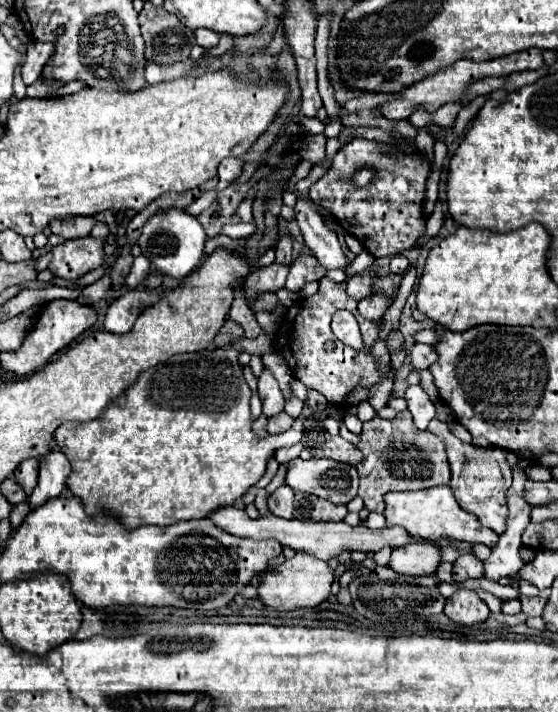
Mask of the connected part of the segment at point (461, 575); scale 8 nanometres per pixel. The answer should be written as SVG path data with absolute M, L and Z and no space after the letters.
M461 555L453 563L453 581L463 583L467 579L481 579L483 577L483 563L475 555Z

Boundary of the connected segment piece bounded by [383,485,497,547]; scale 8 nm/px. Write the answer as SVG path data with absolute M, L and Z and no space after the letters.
M447 485L443 487L431 487L423 491L403 491L403 493L387 493L385 495L385 511L387 527L403 527L409 535L419 539L451 539L451 541L469 541L469 543L483 543L487 547L497 545L497 535L483 527L479 519L467 511L463 511L451 489Z

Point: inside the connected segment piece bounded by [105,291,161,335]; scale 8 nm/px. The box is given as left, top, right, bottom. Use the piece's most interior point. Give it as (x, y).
(121, 315)

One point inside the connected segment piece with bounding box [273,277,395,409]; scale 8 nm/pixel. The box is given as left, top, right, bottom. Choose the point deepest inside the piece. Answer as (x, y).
(345, 376)

